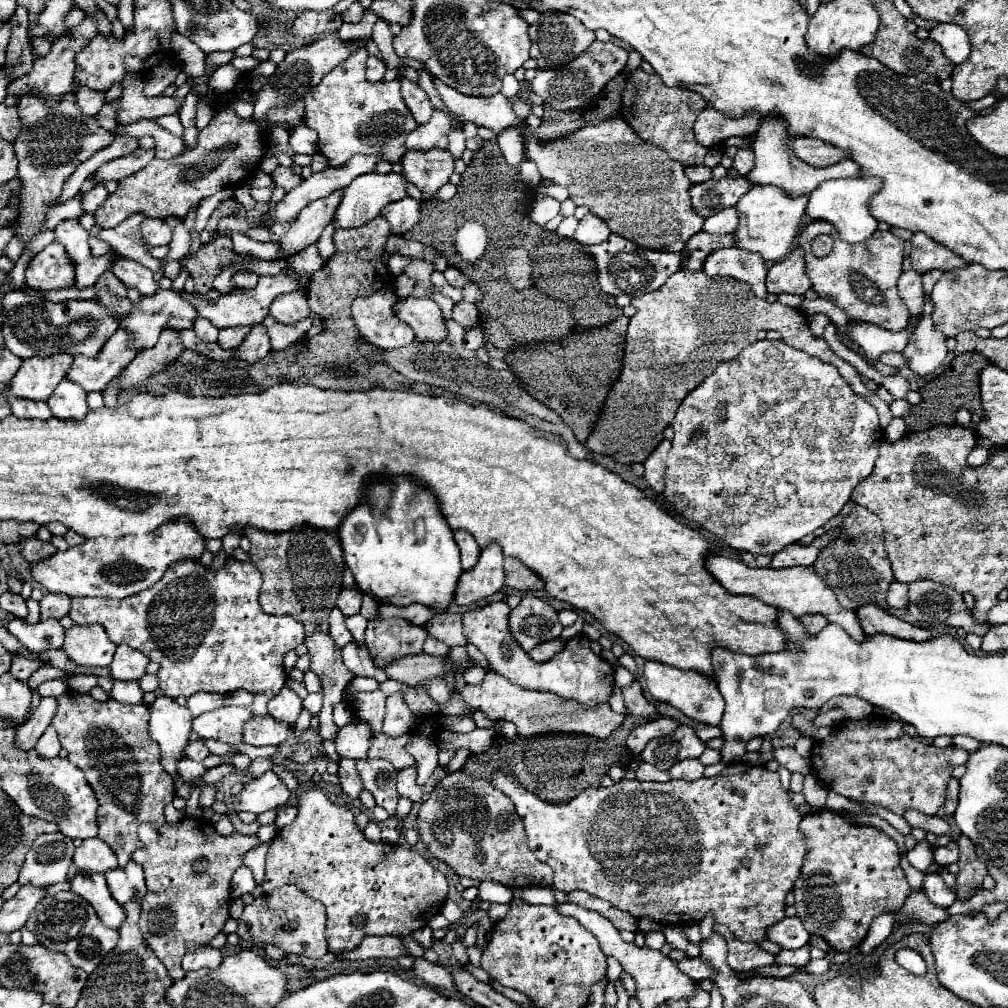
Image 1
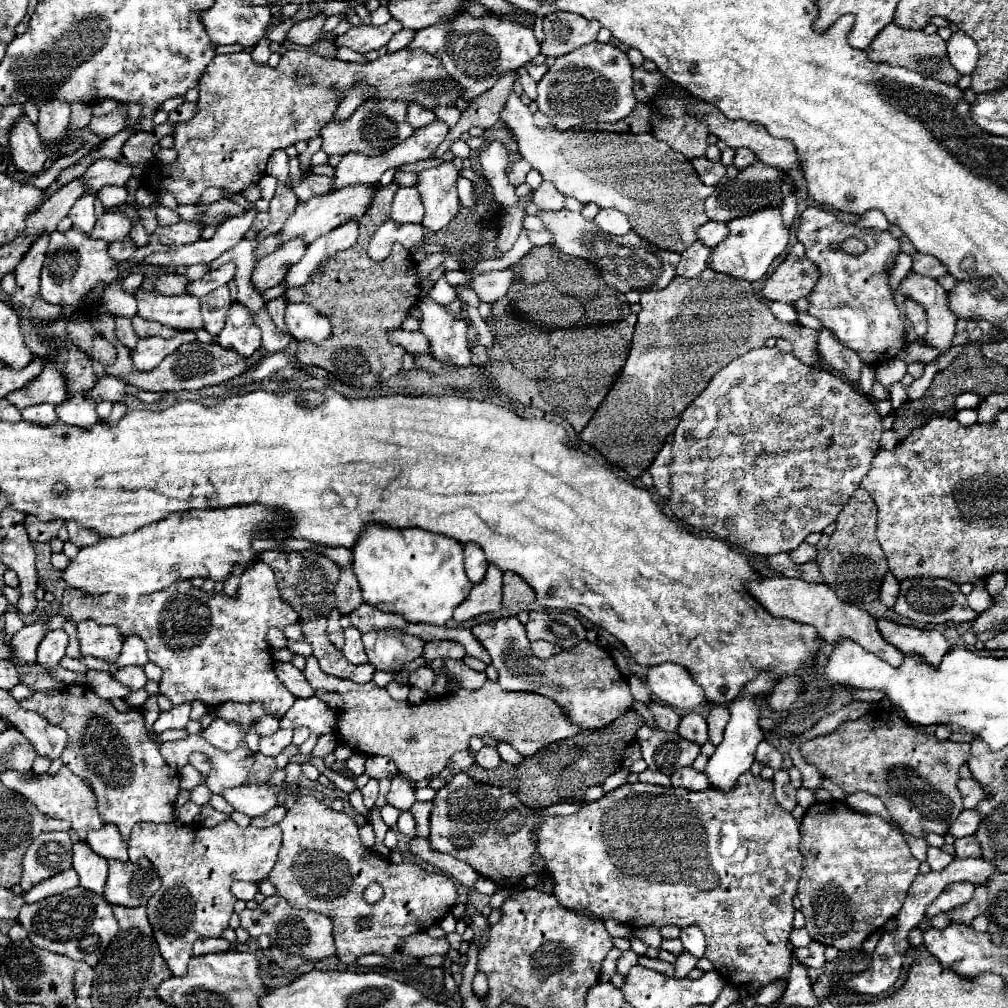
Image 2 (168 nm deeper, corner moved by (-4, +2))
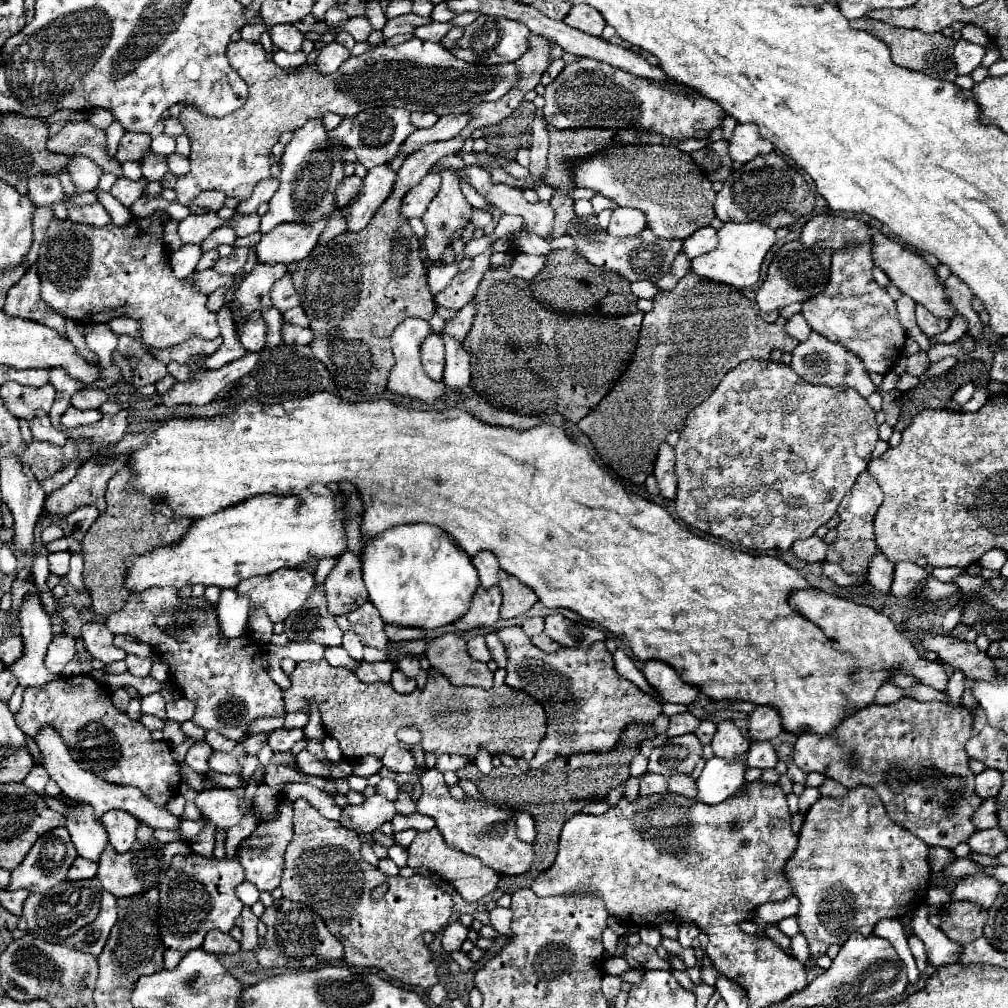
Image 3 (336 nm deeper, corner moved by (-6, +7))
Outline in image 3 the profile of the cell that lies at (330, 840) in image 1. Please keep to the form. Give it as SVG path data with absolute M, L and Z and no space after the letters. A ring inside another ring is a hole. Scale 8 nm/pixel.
M297 799L293 803L293 839L285 851L285 871L281 879L281 891L285 899L299 901L309 905L325 925L331 935L335 935L345 947L345 961L353 967L375 967L385 971L389 977L421 987L429 991L439 983L437 963L433 961L431 949L423 941L423 933L439 933L449 925L453 913L453 901L447 891L435 885L429 877L413 875L409 879L403 877L387 877L377 867L361 861L359 863L359 837L355 831L341 827L337 821L329 821L315 807L309 807L305 799ZM379 885L387 885L387 893L381 899L373 899L371 891Z

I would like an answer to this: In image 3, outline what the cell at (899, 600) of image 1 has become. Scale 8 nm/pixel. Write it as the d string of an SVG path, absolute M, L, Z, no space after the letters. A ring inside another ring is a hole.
M881 549L875 551L875 555L869 561L867 567L867 581L877 587L883 593L889 593L891 589L891 581L893 581L893 563L889 563L885 559L885 555L881 553Z

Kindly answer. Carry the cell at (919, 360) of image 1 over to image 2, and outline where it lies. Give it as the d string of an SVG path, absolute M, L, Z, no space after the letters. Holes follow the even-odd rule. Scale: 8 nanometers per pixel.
M915 272L901 282L901 290L927 312L927 334L921 340L931 348L937 348L941 354L949 352L953 348L957 318L947 308L947 292L937 284L937 280L919 278Z

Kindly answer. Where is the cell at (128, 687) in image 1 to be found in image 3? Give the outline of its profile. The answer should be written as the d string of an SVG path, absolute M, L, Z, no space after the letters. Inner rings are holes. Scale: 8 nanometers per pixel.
M127 655L125 663L129 667L129 673L137 675L137 677L147 677L149 671L151 671L151 665L153 665L151 659L141 659L137 655Z

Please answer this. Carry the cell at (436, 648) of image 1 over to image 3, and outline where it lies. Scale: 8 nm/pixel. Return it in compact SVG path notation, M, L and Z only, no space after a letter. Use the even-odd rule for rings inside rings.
M473 637L469 641L469 655L473 655L473 659L483 661L483 663L487 663L491 659L491 653L489 653L483 637Z

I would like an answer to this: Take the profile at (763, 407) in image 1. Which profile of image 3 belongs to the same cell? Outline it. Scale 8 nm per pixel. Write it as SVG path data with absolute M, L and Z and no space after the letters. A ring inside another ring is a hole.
M751 359L747 363L741 363L737 369L729 371L725 375L725 379L719 383L719 387L713 391L713 395L707 401L703 401L699 407L695 407L685 421L679 443L675 447L677 479L679 479L677 499L675 499L677 515L687 525L691 525L699 531L705 531L713 537L719 537L719 539L725 539L731 543L739 543L753 551L767 551L767 549L787 551L797 539L811 537L817 531L817 527L825 525L837 513L837 507L839 507L843 495L853 487L853 481L857 479L857 475L867 469L867 465L871 461L871 451L875 449L877 439L879 439L879 435L877 435L875 411L869 407L869 403L861 395L857 395L857 391L853 391L849 387L831 389L831 387L809 385L789 365L775 363L775 361Z

